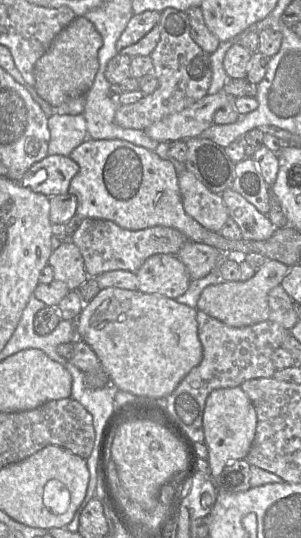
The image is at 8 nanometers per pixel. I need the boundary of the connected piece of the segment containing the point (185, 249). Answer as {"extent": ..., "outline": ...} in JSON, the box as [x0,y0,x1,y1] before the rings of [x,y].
{"extent":[176,241,220,280],"outline":[[[187,241],[176,256],[186,266],[190,279],[196,280],[204,278],[216,267],[220,253],[215,247]]]}

